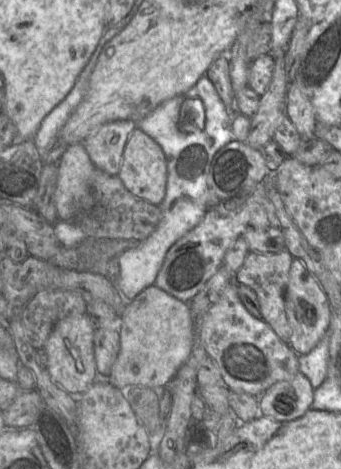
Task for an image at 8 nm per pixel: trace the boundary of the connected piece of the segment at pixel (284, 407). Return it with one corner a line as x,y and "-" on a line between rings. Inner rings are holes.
301,372
288,381
273,384
259,397
259,413
277,421
292,421
312,409
314,390
308,378

